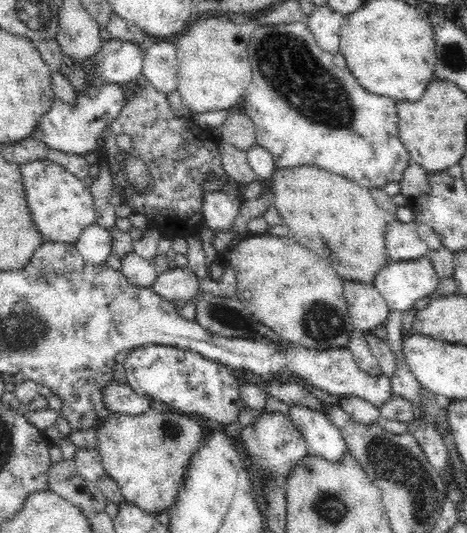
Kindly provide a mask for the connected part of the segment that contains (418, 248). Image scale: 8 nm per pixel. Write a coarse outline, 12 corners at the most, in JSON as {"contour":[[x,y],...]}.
{"contour":[[390,220],[385,233],[389,261],[419,260],[427,245],[417,223]]}

